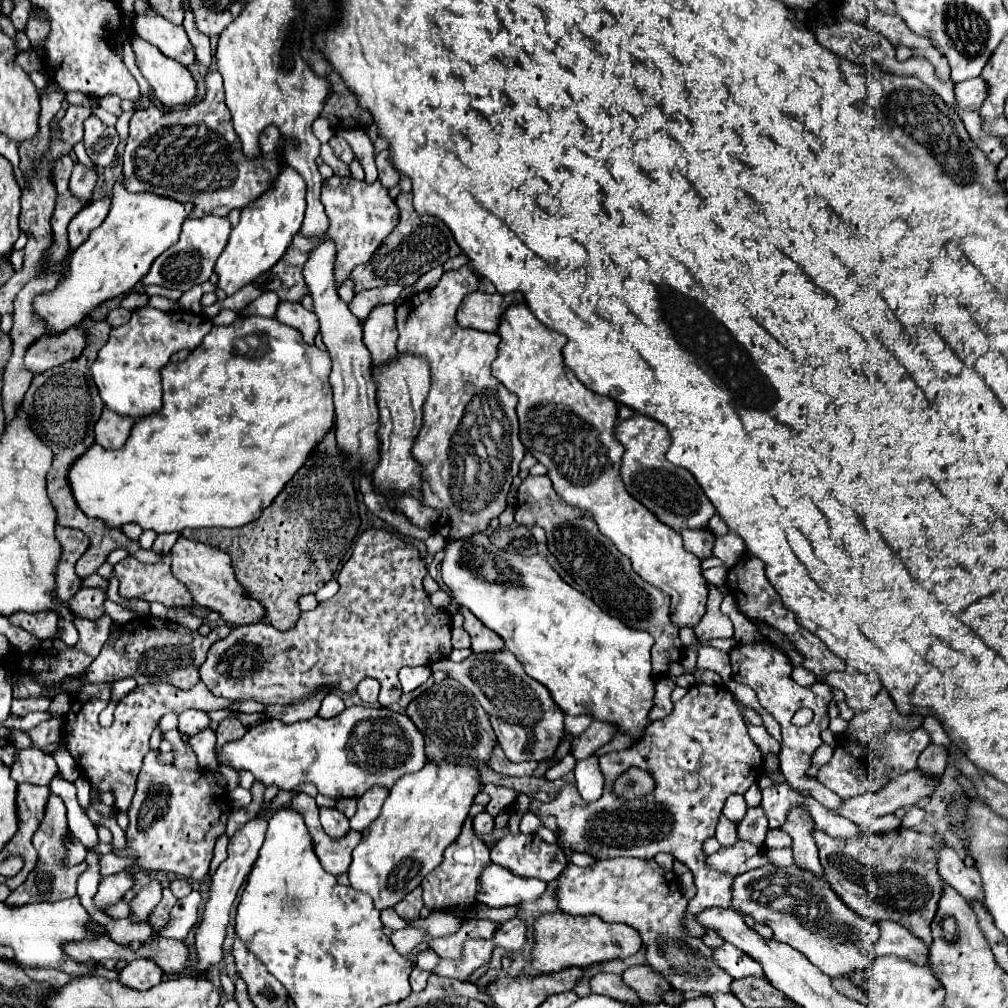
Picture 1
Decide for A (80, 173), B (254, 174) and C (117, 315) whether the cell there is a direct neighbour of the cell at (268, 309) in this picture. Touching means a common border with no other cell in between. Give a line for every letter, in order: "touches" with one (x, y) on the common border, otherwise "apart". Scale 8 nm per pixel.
A: apart
B: apart
C: apart

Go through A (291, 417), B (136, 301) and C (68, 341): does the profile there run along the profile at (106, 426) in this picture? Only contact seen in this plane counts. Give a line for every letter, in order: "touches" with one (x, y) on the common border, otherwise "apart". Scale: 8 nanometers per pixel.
A: touches (120, 448)
B: apart
C: apart

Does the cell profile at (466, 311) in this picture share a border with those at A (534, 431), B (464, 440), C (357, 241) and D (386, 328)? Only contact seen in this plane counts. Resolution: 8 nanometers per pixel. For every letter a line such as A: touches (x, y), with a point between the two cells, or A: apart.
A: touches (503, 313)
B: touches (470, 327)
C: apart
D: apart

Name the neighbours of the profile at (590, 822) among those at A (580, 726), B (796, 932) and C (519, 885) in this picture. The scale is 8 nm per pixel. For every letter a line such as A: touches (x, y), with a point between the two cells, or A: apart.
A: apart
B: touches (730, 892)
C: apart

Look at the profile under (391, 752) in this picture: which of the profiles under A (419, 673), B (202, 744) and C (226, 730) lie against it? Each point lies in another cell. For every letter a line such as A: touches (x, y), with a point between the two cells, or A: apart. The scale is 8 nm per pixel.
A: apart
B: touches (217, 757)
C: touches (235, 740)

